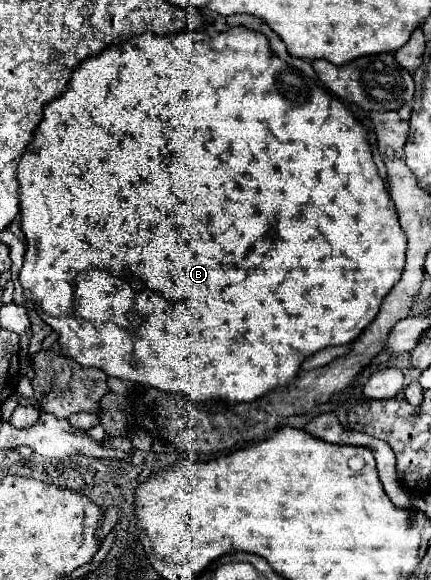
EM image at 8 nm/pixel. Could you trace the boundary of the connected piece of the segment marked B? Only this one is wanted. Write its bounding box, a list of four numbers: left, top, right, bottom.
[17,27,406,409]

